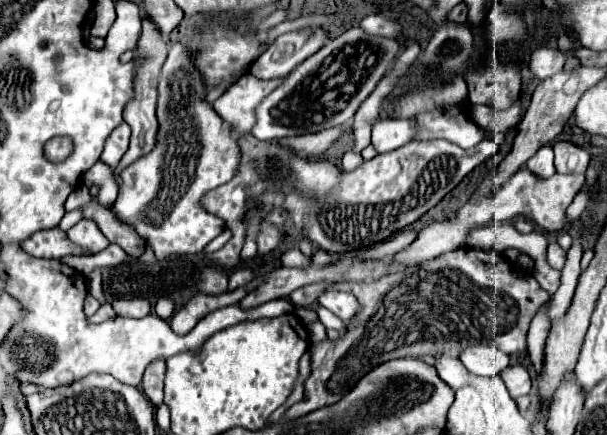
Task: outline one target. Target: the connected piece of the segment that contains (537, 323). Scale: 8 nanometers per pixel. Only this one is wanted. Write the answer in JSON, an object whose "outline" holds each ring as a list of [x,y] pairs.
{"outline":[[[540,313],[538,319],[532,319],[530,331],[528,331],[528,355],[532,359],[532,365],[536,369],[536,375],[542,375],[544,367],[544,349],[546,349],[546,317]]]}

